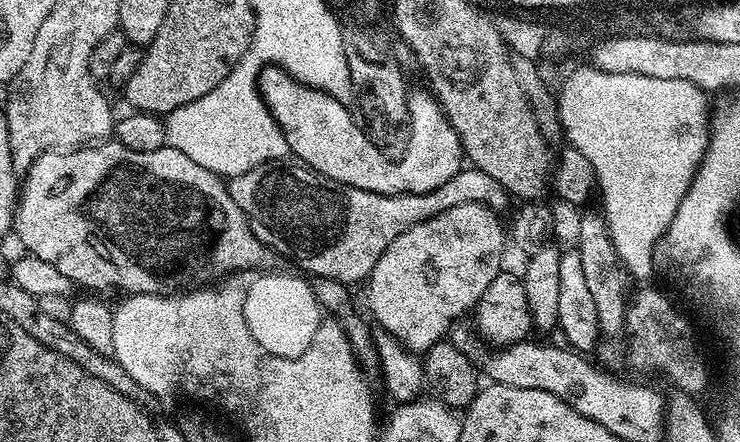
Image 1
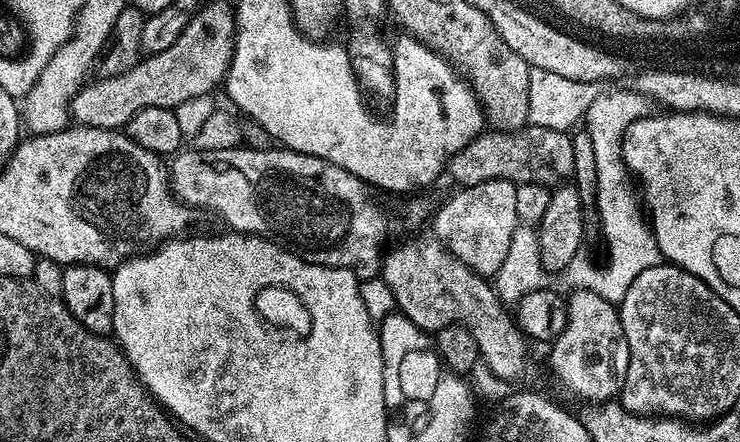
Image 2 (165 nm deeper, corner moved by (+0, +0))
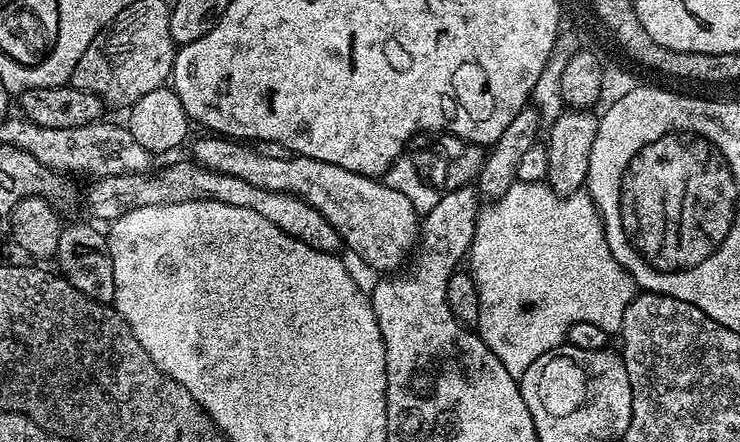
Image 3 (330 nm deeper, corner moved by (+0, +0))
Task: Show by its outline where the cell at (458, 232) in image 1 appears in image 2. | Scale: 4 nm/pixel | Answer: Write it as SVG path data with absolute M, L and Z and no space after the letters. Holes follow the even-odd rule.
M492 180L474 185L472 188L461 187L431 217L431 231L445 248L463 259L470 270L485 278L495 277L496 271L506 262L506 254L510 254L510 242L514 238L518 225L521 223L517 213L517 185L510 181Z

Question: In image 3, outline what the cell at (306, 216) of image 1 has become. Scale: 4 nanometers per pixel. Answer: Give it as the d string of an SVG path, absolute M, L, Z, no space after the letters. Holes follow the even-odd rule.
M195 162L188 164L172 164L161 172L152 170L149 172L118 174L114 177L102 177L93 179L88 188L88 212L93 216L93 221L105 220L111 222L117 220L122 214L126 214L135 208L141 208L147 204L177 204L178 202L190 202L191 200L217 200L226 202L230 206L242 206L253 208L262 218L274 222L286 234L306 242L306 246L314 246L314 250L339 253L342 241L339 233L326 217L315 209L314 206L286 192L260 189L258 186L242 181L240 178L231 177L230 174L216 173L212 169L200 167Z

